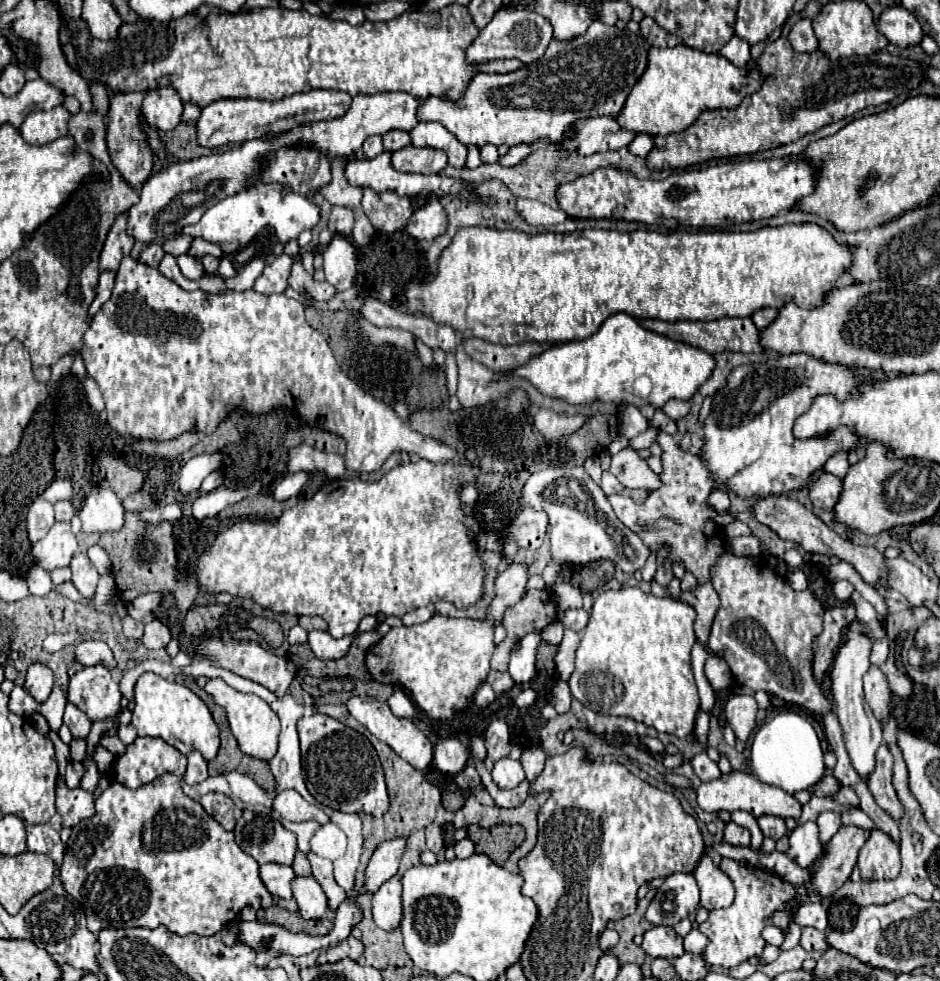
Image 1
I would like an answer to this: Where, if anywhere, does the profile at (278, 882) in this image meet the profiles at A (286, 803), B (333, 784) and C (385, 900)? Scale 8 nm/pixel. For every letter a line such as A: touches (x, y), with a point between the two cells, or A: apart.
A: apart
B: apart
C: apart

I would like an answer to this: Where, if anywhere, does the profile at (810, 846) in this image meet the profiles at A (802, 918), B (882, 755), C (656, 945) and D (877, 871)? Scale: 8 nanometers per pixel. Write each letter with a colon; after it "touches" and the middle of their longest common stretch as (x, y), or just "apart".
A: apart
B: apart
C: apart
D: apart

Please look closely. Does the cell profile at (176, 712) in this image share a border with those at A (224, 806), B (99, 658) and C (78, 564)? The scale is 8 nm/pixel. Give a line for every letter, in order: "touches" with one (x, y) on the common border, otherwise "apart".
A: apart
B: apart
C: apart

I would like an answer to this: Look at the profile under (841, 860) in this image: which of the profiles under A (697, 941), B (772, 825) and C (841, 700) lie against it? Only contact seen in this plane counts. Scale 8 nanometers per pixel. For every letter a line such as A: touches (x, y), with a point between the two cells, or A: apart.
A: apart
B: apart
C: apart

